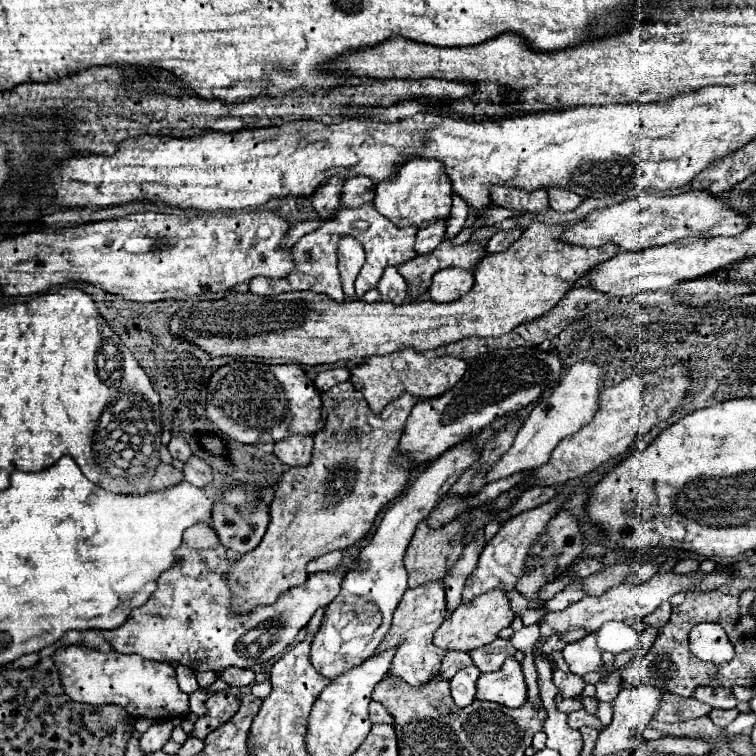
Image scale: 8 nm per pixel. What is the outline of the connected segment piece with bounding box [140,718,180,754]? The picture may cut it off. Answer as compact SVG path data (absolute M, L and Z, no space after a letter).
M172 718L172 720L162 720L162 722L154 722L148 732L142 734L140 738L140 750L144 754L152 754L156 750L160 750L168 740L170 740L170 732L172 728L180 724L180 718Z

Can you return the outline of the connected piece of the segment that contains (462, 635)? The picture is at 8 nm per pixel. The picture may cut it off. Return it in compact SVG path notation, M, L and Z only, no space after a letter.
M496 588L492 592L484 592L480 596L476 596L472 602L468 604L460 604L456 610L450 612L450 616L442 622L442 626L436 630L434 634L434 644L440 648L448 648L448 650L460 650L460 652L468 652L474 650L478 646L486 646L488 642L498 638L498 632L506 626L510 626L514 618L514 612L510 608L510 600L506 598L506 592Z

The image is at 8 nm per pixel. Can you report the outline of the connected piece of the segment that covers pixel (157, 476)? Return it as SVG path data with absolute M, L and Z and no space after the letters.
M160 462L156 466L156 472L152 476L152 490L160 490L160 488L168 488L172 484L178 484L180 480L184 480L182 472L176 470L172 464L164 464Z

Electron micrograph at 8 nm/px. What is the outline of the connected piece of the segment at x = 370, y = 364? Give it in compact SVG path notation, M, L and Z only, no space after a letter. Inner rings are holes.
M406 348L392 356L368 356L362 364L356 364L350 368L350 382L356 390L364 394L364 398L370 404L370 410L374 414L380 414L384 404L400 396L400 392L408 390L418 398L436 396L436 392L444 392L444 388L452 388L452 384L456 384L456 380L460 380L464 372L466 372L466 362L460 358L454 358L454 356L426 358L422 352L414 348ZM394 358L400 358L402 370L400 366L394 366Z

